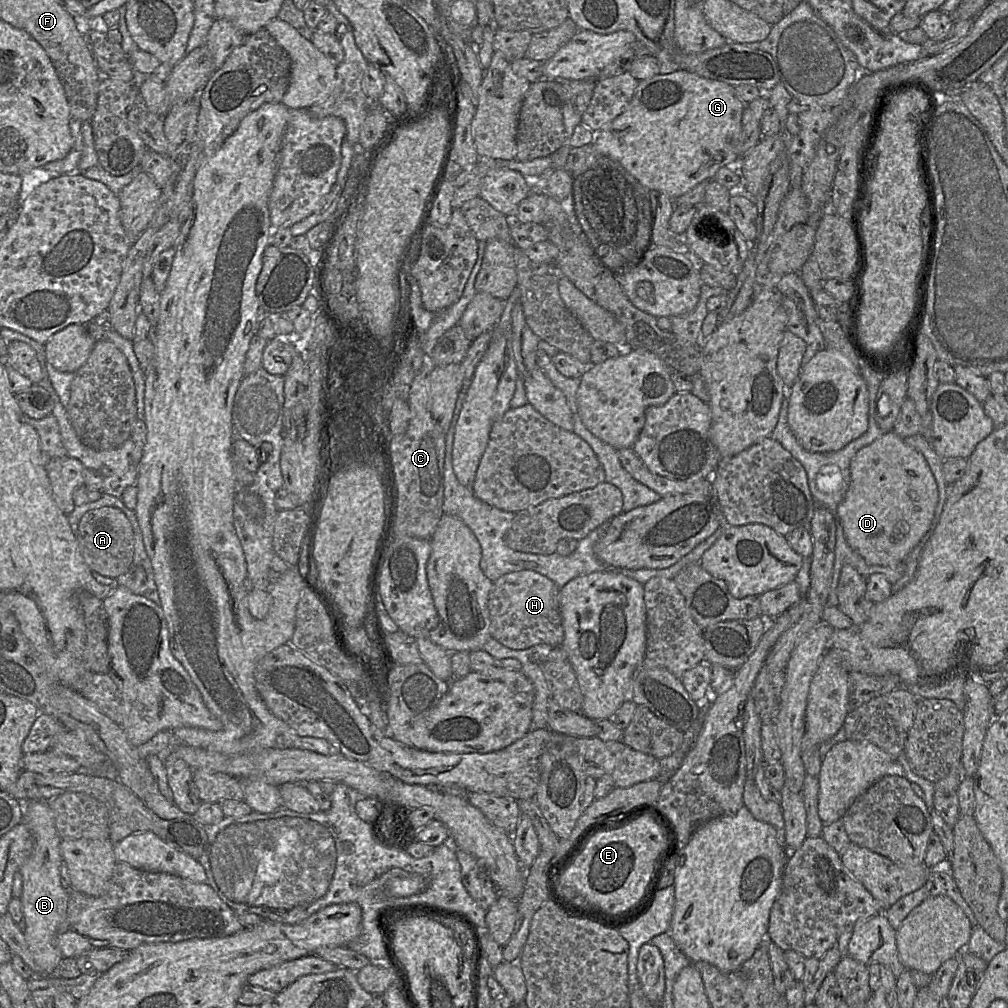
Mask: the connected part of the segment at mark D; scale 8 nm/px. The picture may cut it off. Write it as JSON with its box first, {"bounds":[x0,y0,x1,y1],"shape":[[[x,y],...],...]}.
{"bounds":[835,431,937,567],"shape":[[[891,431],[851,459],[849,487],[835,516],[850,548],[869,566],[896,567],[929,531],[937,503],[937,483],[925,457]]]}

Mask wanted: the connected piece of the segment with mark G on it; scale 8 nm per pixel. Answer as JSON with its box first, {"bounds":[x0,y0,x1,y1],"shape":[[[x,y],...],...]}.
{"bounds":[593,70,746,200],"shape":[[[685,70],[657,74],[639,81],[625,110],[596,132],[593,143],[601,154],[618,161],[646,188],[664,193],[675,200],[699,183],[715,179],[721,167],[736,167],[740,160],[737,144],[745,106],[746,104],[736,96],[734,87],[724,82],[706,79]]]}

